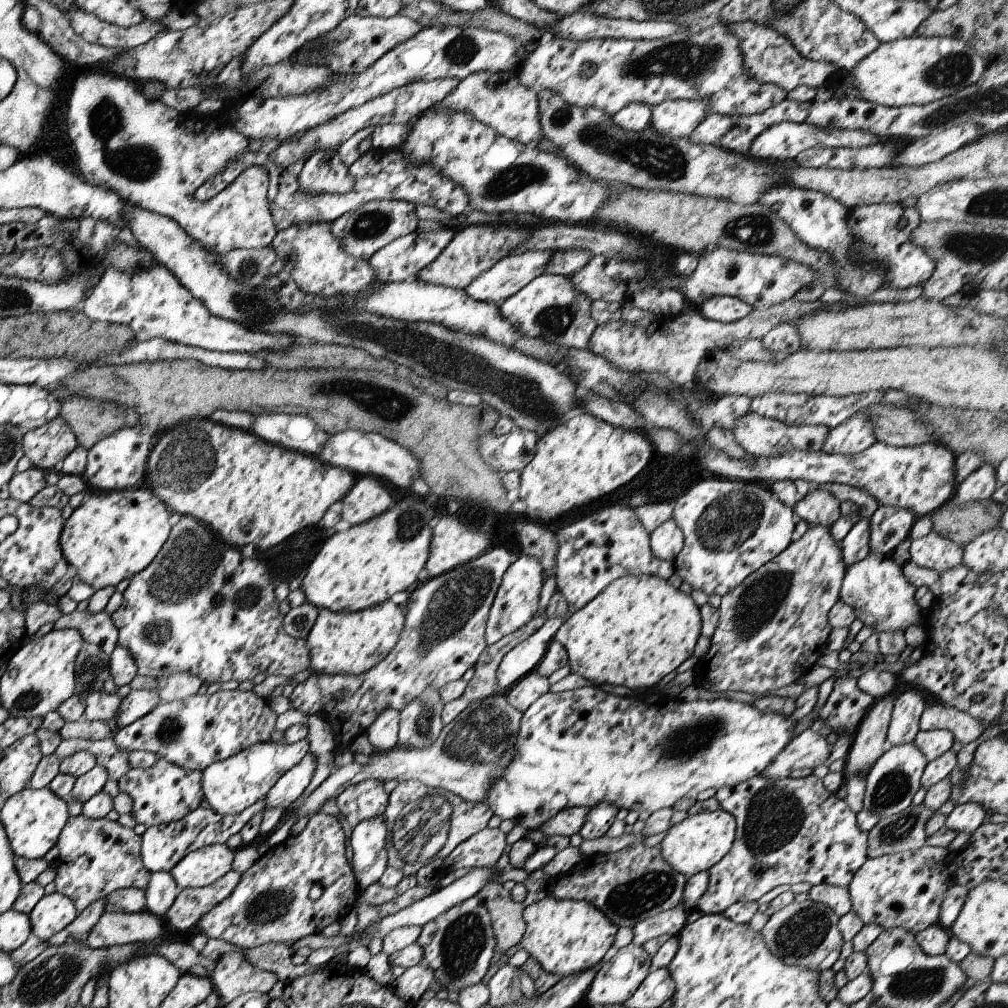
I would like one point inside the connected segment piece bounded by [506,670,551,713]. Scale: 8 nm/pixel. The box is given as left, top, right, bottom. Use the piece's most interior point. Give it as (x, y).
(525, 692)

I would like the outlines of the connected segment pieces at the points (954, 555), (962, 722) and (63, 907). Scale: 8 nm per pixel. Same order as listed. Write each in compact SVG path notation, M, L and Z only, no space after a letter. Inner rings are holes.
M931 531L920 540L912 539L910 561L926 569L945 571L963 563L963 548Z
M942 703L927 706L919 721L919 731L937 729L950 730L954 739L964 746L979 738L985 730L979 719Z
M56 891L44 896L28 915L31 932L40 940L47 941L71 924L77 918L77 914L74 904Z

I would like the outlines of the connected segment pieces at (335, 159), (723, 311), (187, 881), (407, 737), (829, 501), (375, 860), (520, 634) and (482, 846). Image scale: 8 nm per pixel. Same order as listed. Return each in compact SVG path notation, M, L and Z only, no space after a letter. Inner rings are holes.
M317 151L304 162L297 178L298 188L312 196L352 192L354 178L348 170L338 152Z
M710 296L706 302L698 307L703 318L730 323L745 318L752 312L750 304L746 304L732 296Z
M226 844L210 845L190 852L169 874L178 889L206 887L233 870L235 852Z
M426 688L418 698L414 698L400 711L398 747L418 750L432 746L444 729L441 713L444 702L439 690Z
M811 488L810 492L799 500L793 508L797 520L804 520L810 526L825 525L831 527L841 518L841 502L828 490Z
M385 816L364 820L353 828L350 836L352 846L352 872L359 890L362 892L380 880L388 867L388 854L386 851Z
M544 615L536 616L519 630L508 634L508 636L504 636L496 644L487 646L484 652L480 654L480 658L478 658L474 666L476 670L474 677L468 682L466 691L461 697L466 702L472 703L496 695L496 688L498 688L498 666L500 666L503 657L508 652L511 652L519 643L524 642L524 640L532 636L547 620Z
M486 828L462 842L442 862L443 873L461 868L494 868L508 842L502 830Z

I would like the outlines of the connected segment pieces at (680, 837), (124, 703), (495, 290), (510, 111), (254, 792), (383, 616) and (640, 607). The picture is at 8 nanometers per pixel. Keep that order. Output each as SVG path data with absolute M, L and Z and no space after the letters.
M721 809L689 815L680 824L669 828L668 834L660 843L660 854L678 874L690 879L700 872L710 871L714 864L730 853L736 837L736 830L734 816Z
M131 690L130 694L121 700L117 725L125 728L140 718L149 714L160 702L158 690Z
M526 250L508 255L500 262L496 262L490 270L480 274L474 282L470 282L470 286L465 288L468 297L478 302L496 302L496 304L500 300L506 301L530 284L534 278L546 273L552 254L556 254L556 250Z
M517 71L506 77L492 72L474 72L460 81L434 110L456 110L470 112L477 122L482 122L496 130L499 136L506 136L521 144L536 145L545 138L540 126L538 95L520 82Z
M307 738L295 744L276 744L275 742L260 742L254 746L248 746L239 754L234 754L210 764L202 771L202 791L205 800L208 801L210 808L220 815L236 815L256 804L258 800L266 797L270 788L292 768L296 766L310 748Z
M392 600L358 612L332 612L320 609L306 639L313 676L350 674L358 676L377 666L396 646L405 624L405 610Z
M627 575L613 581L601 594L598 594L591 602L588 602L581 610L569 615L564 624L558 628L553 637L560 642L568 654L570 670L572 674L578 674L586 680L590 680L594 686L602 687L604 684L621 685L630 689L639 688L642 692L658 684L664 676L677 670L677 668L689 657L692 656L696 643L701 636L701 613L699 607L694 603L690 595L685 594L680 588L674 588L666 579L655 575Z

